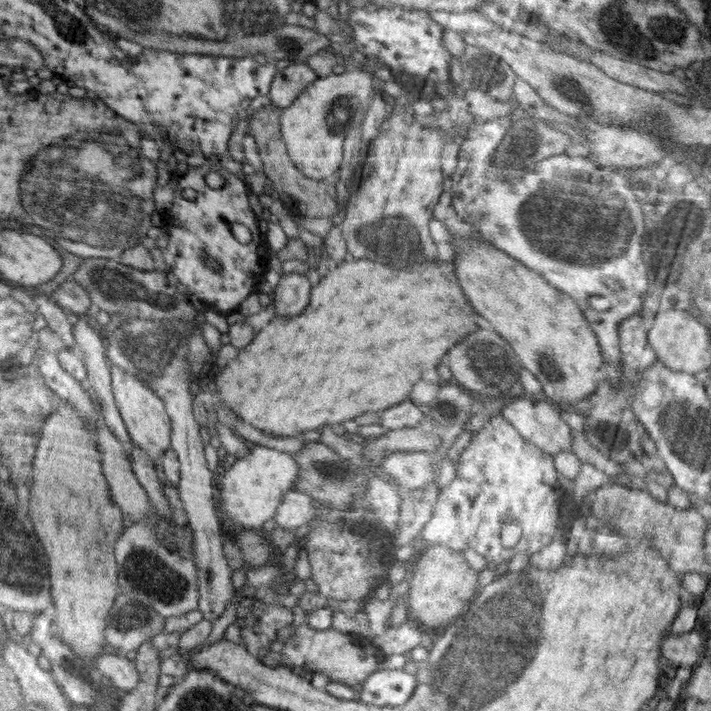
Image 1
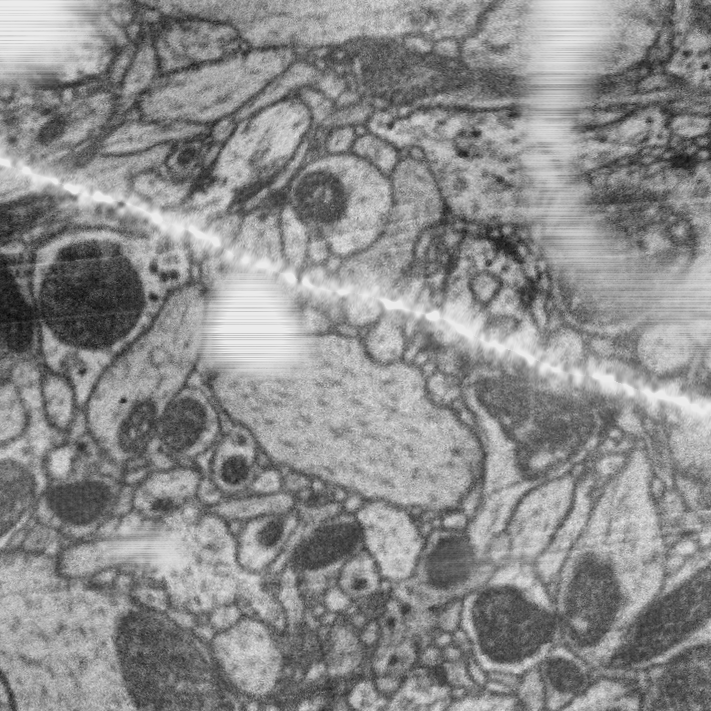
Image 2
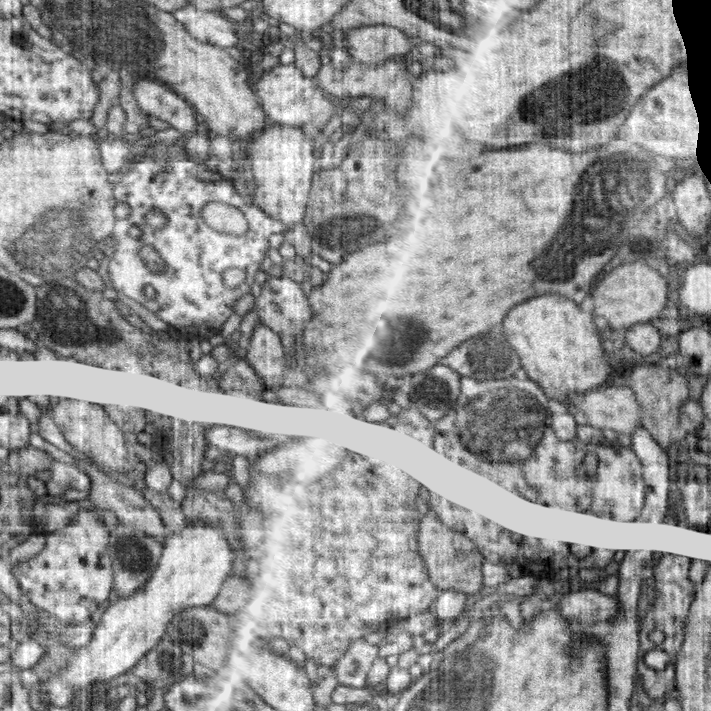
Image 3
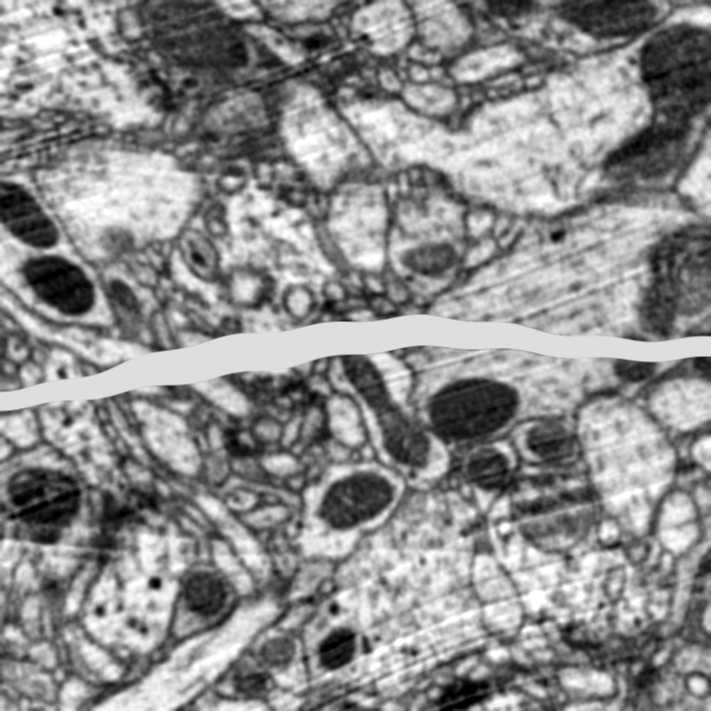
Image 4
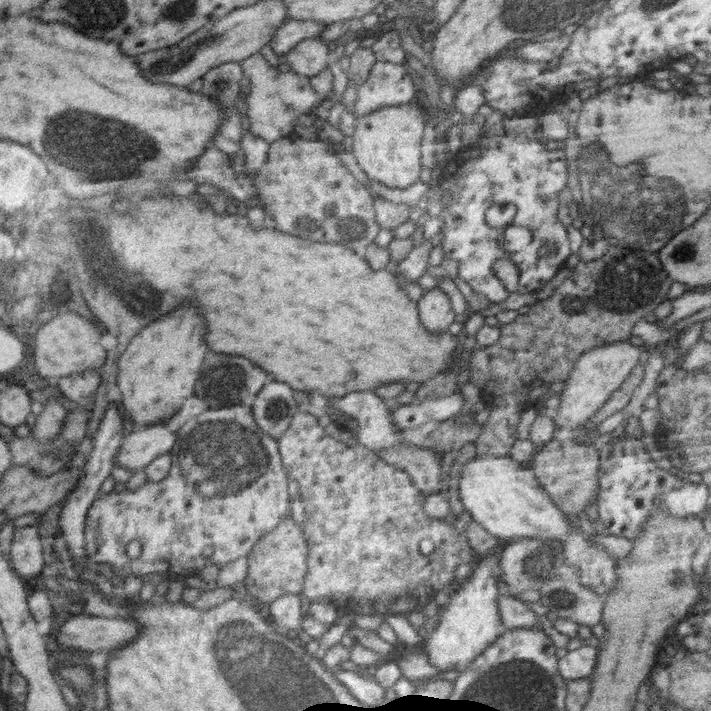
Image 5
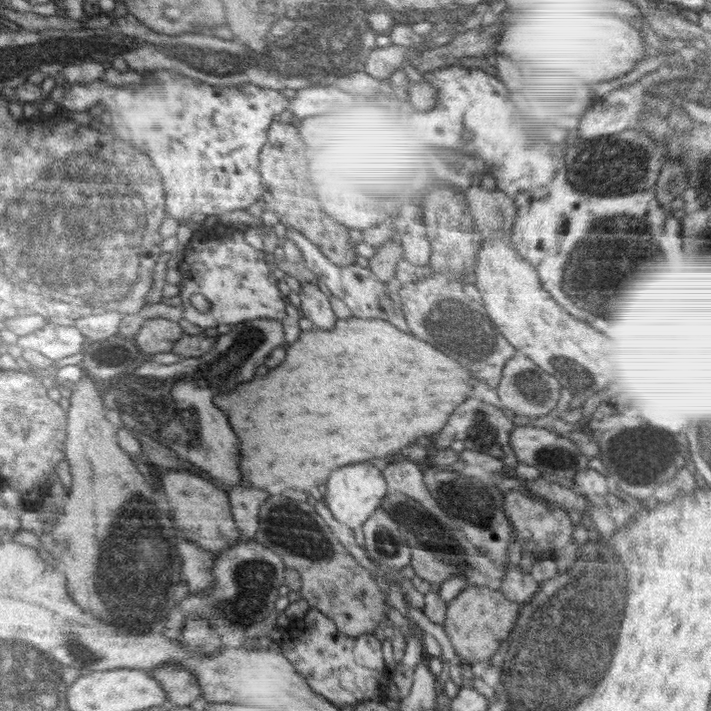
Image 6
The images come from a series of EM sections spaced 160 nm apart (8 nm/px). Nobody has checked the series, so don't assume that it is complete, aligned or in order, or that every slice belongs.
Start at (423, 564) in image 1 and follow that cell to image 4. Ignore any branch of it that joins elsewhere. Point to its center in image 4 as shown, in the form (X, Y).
(503, 613)

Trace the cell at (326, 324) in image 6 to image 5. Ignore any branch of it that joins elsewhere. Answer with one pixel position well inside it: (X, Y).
(434, 309)

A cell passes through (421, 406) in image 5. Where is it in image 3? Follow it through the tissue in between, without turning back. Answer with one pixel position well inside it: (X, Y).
(235, 441)

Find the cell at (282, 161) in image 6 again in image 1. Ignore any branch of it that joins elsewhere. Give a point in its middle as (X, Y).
(299, 195)

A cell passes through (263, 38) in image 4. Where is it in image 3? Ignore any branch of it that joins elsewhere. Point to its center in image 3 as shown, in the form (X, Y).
(211, 27)

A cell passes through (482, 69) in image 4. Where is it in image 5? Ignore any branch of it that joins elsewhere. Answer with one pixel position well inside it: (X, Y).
(309, 57)

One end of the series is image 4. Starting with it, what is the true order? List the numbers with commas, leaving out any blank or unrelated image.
4, 3, 5, 1, 2, 6

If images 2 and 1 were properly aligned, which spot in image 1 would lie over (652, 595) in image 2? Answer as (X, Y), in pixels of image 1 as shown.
(38, 523)

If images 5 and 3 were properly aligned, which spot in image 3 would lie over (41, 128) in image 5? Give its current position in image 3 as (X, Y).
(632, 82)

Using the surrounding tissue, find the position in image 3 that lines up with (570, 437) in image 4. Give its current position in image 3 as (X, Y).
(508, 354)

